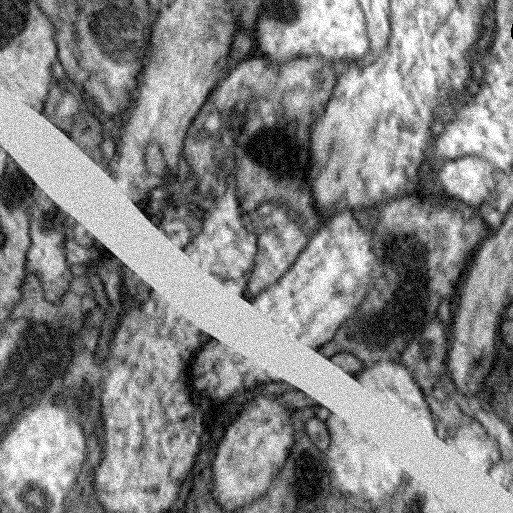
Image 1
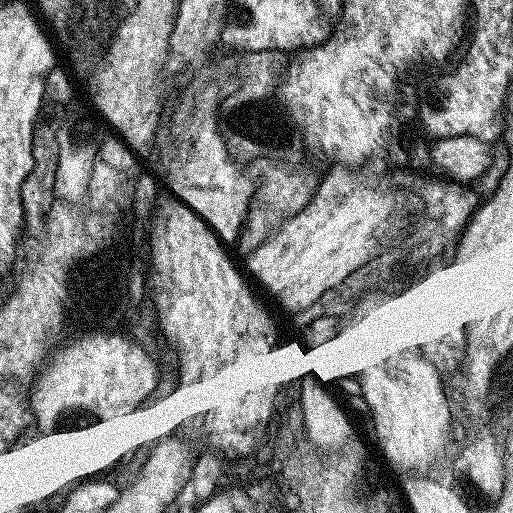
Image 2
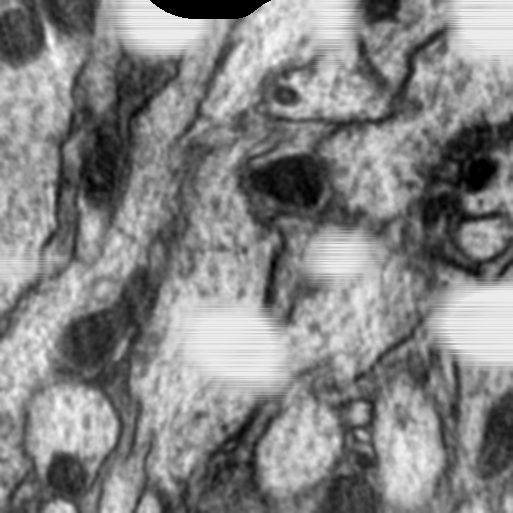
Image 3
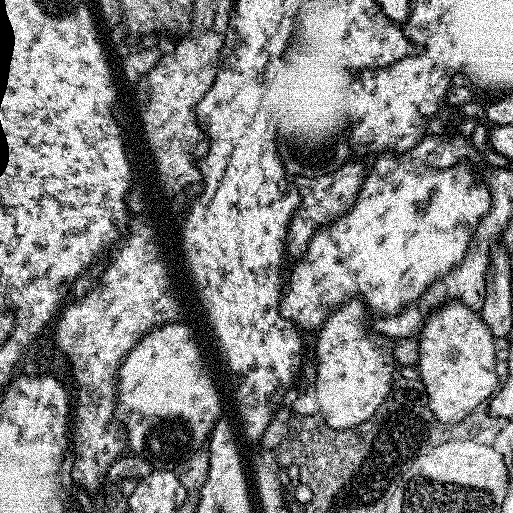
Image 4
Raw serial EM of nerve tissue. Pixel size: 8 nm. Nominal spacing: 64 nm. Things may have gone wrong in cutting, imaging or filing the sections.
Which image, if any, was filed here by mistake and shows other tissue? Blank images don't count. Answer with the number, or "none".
none

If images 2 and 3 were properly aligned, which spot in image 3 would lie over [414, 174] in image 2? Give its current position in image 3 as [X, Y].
[426, 253]

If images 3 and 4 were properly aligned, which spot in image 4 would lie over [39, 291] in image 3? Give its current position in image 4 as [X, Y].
[132, 238]

